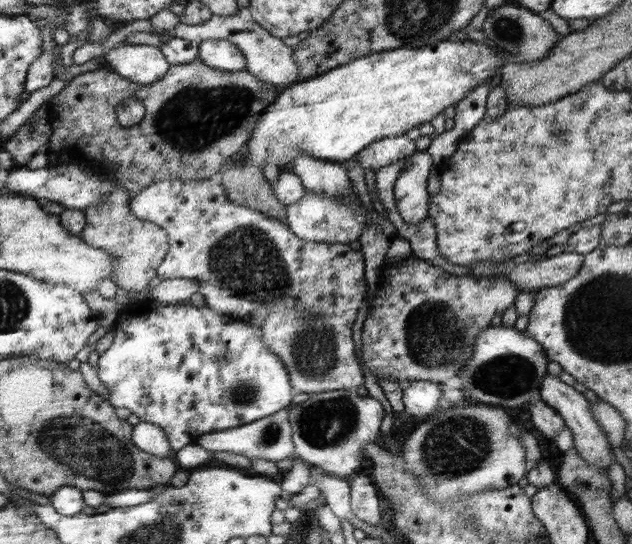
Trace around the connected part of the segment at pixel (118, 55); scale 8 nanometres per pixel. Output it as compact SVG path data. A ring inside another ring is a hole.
M122 43L107 51L104 58L115 73L141 85L159 81L171 67L161 48L153 45Z

